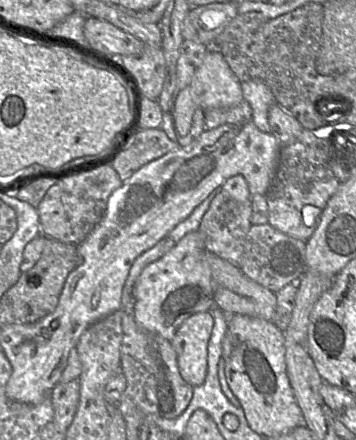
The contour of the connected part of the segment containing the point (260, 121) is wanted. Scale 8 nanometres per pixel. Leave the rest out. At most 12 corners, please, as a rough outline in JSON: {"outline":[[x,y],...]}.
{"outline":[[260,80],[242,83],[252,121],[271,132],[268,111],[277,104]]}

